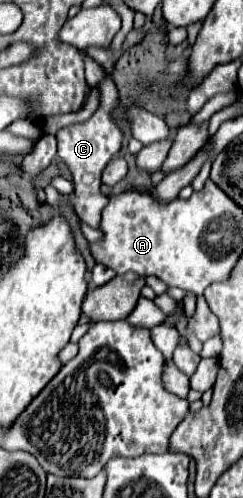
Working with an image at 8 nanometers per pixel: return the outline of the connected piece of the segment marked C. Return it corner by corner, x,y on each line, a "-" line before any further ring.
110,77
100,81
98,87
102,91
102,99
100,99
100,107
96,109
96,113
88,121
68,125
68,127
64,127
56,133
58,157
68,165
68,169
72,173
72,179
74,179
74,193
76,193
74,207
76,207
76,213
84,223
88,223
90,227
96,227
96,229
100,229
100,211
108,203
108,197
100,193
100,183
102,183
100,175
102,175
106,163
120,151
122,139
124,139
124,133
122,133
116,117
114,117
114,111
120,105
118,89
116,89
116,85

